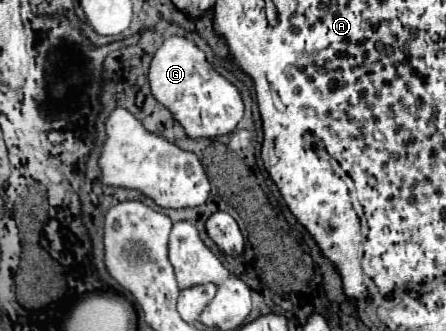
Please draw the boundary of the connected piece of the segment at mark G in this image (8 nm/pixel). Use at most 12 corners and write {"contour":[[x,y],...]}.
{"contour":[[171,36],[151,60],[153,96],[191,138],[229,134],[245,112],[207,54]]}

